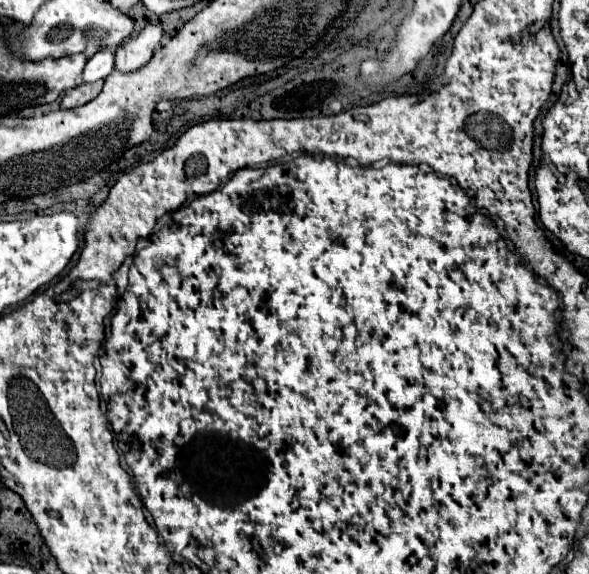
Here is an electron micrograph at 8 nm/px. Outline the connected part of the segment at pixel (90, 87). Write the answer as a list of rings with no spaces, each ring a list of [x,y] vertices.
[[[102,81],[82,83],[82,85],[74,87],[72,91],[66,91],[66,93],[64,93],[64,97],[62,97],[62,101],[60,101],[60,107],[62,107],[62,109],[80,107],[80,105],[92,101],[100,91],[102,91]]]

